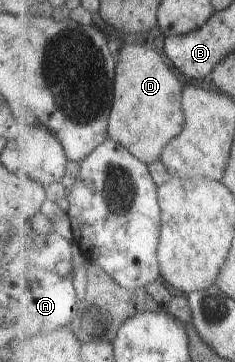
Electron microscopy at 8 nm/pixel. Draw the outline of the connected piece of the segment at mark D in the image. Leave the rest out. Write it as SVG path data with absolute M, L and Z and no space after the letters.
M127 45L117 73L117 105L111 119L111 137L147 163L161 161L169 143L187 127L183 93L183 81L156 48Z

